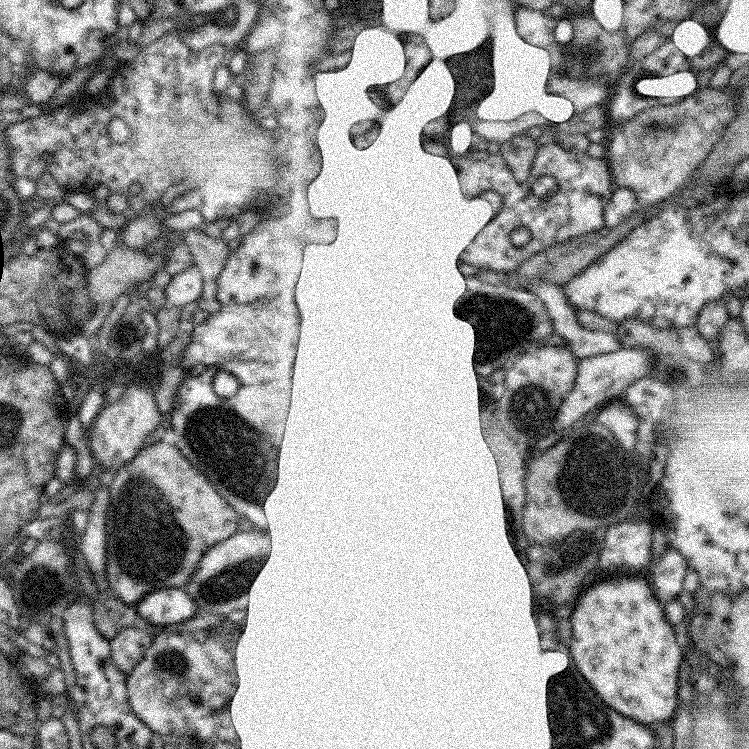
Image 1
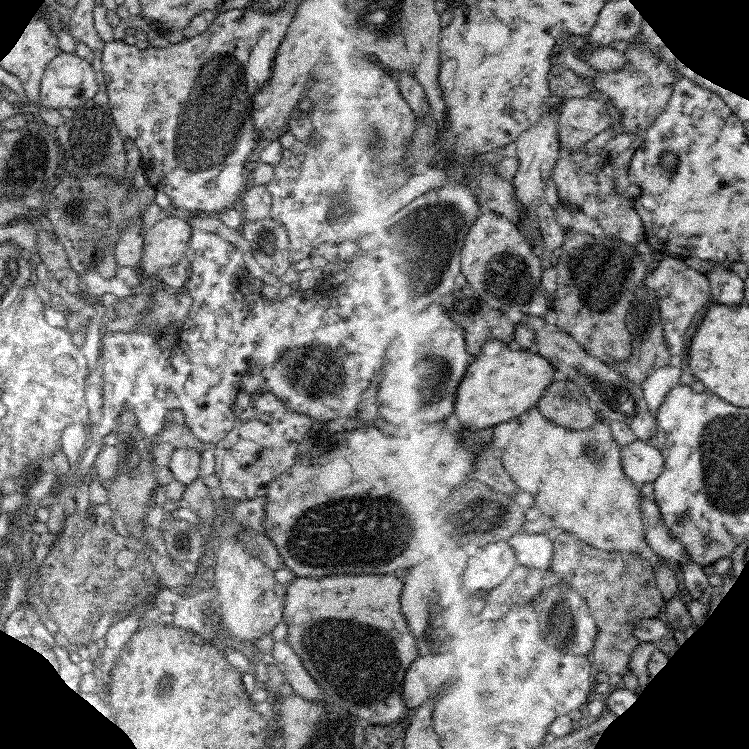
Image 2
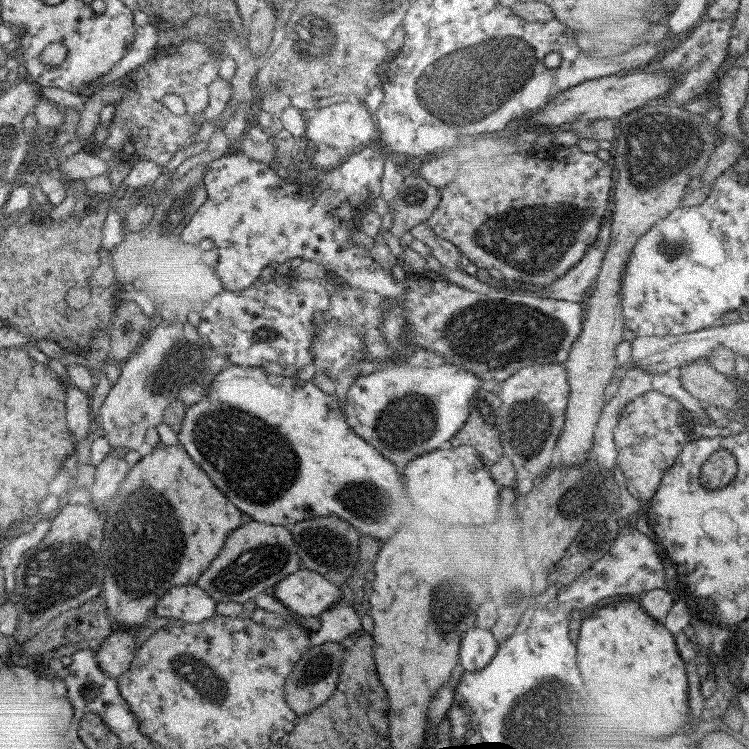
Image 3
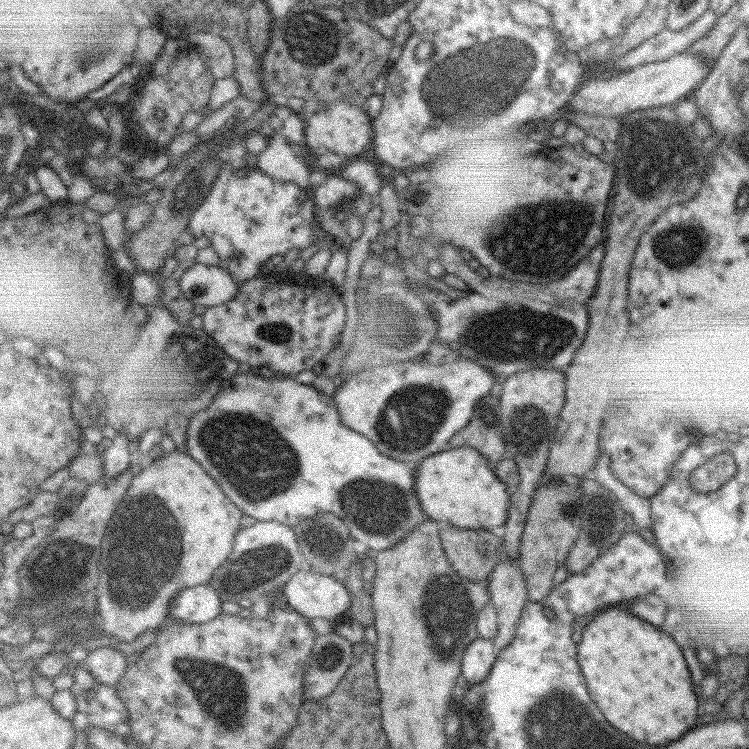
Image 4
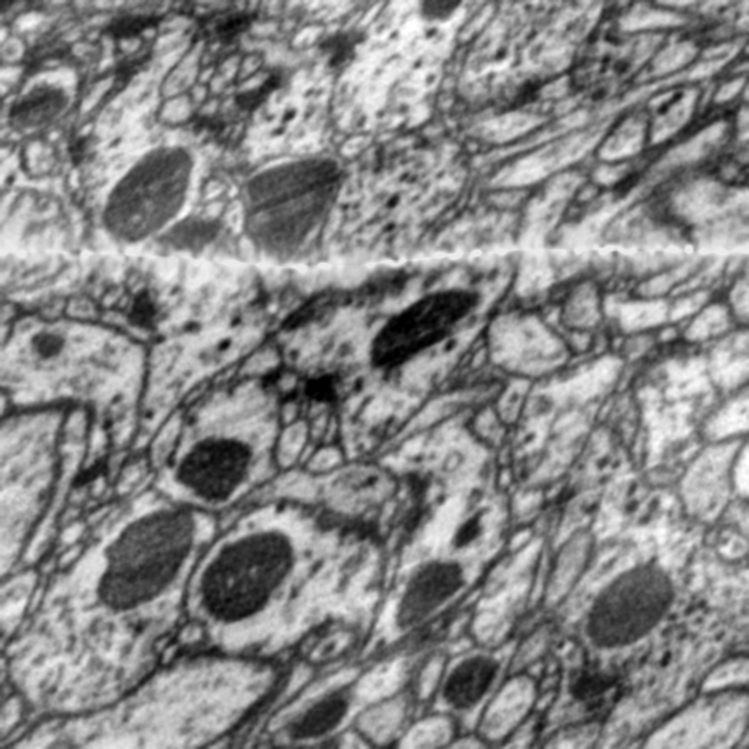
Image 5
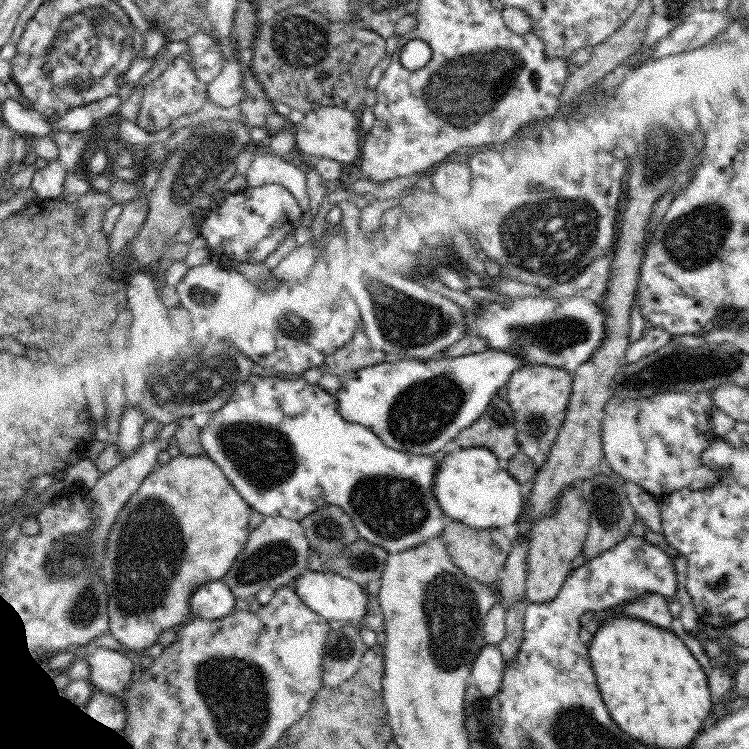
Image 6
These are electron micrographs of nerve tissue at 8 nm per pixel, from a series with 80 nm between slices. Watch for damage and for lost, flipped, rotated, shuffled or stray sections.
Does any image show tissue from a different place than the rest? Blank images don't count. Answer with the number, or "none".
5

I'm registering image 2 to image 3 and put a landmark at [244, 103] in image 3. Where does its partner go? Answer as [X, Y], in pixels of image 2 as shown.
[84, 307]

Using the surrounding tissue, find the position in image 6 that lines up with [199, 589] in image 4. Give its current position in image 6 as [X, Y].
[207, 586]

